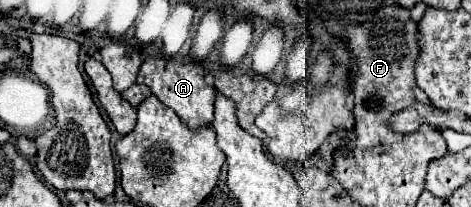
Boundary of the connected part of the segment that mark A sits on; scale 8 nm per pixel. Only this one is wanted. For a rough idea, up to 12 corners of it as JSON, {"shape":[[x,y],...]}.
{"shape":[[145,57],[151,87],[191,129],[213,119],[201,63]]}

